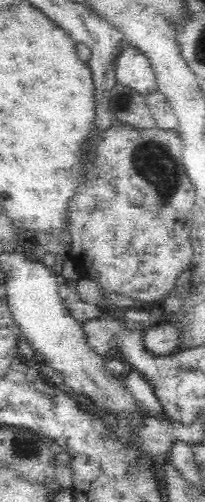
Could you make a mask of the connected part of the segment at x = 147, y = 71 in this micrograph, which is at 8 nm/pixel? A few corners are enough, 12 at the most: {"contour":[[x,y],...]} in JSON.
{"contour":[[129,44],[117,59],[117,82],[147,96],[158,91],[146,55]]}

